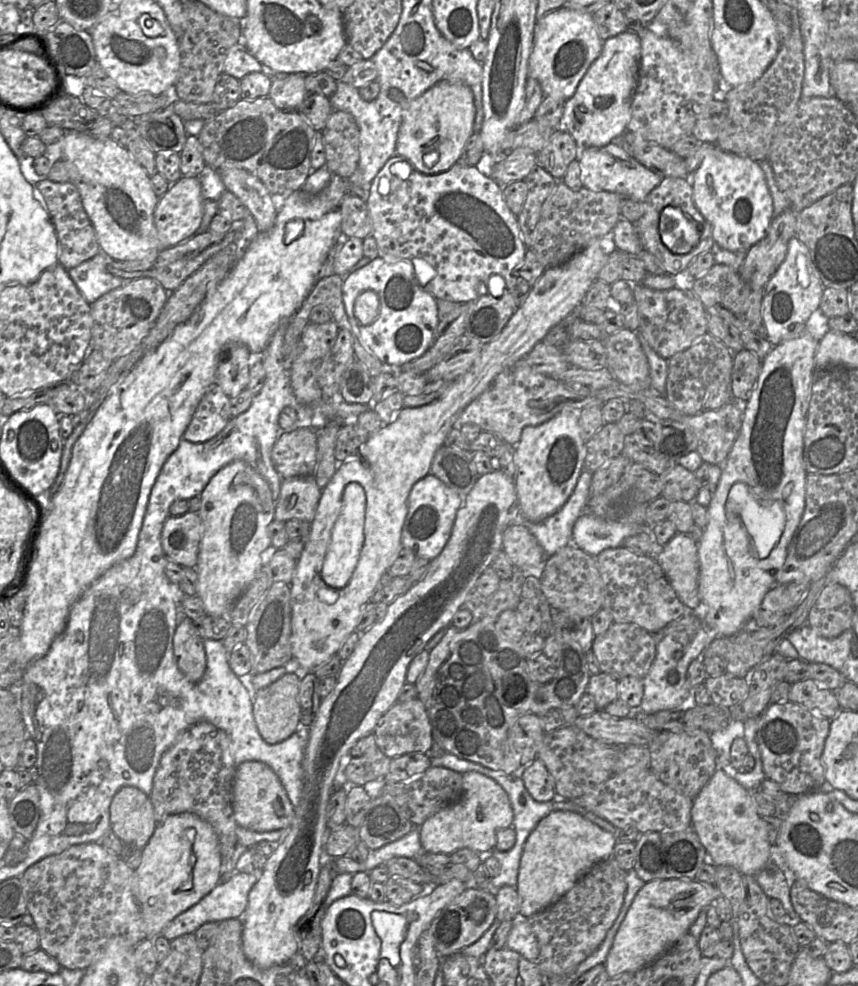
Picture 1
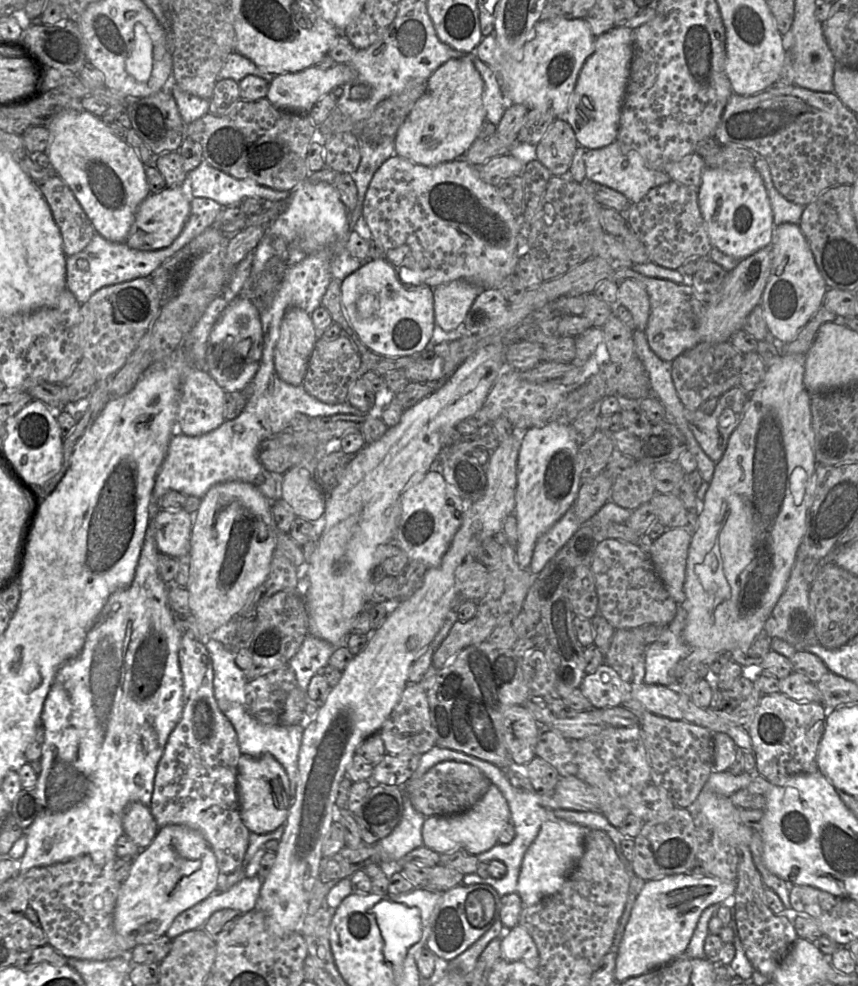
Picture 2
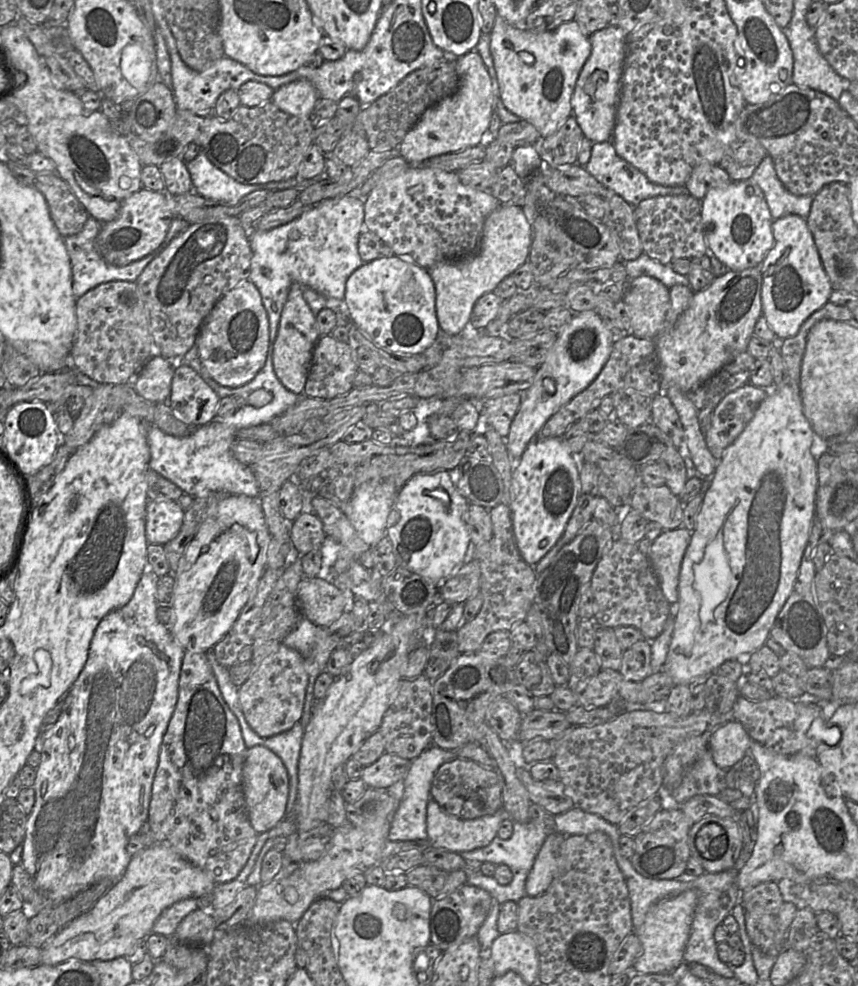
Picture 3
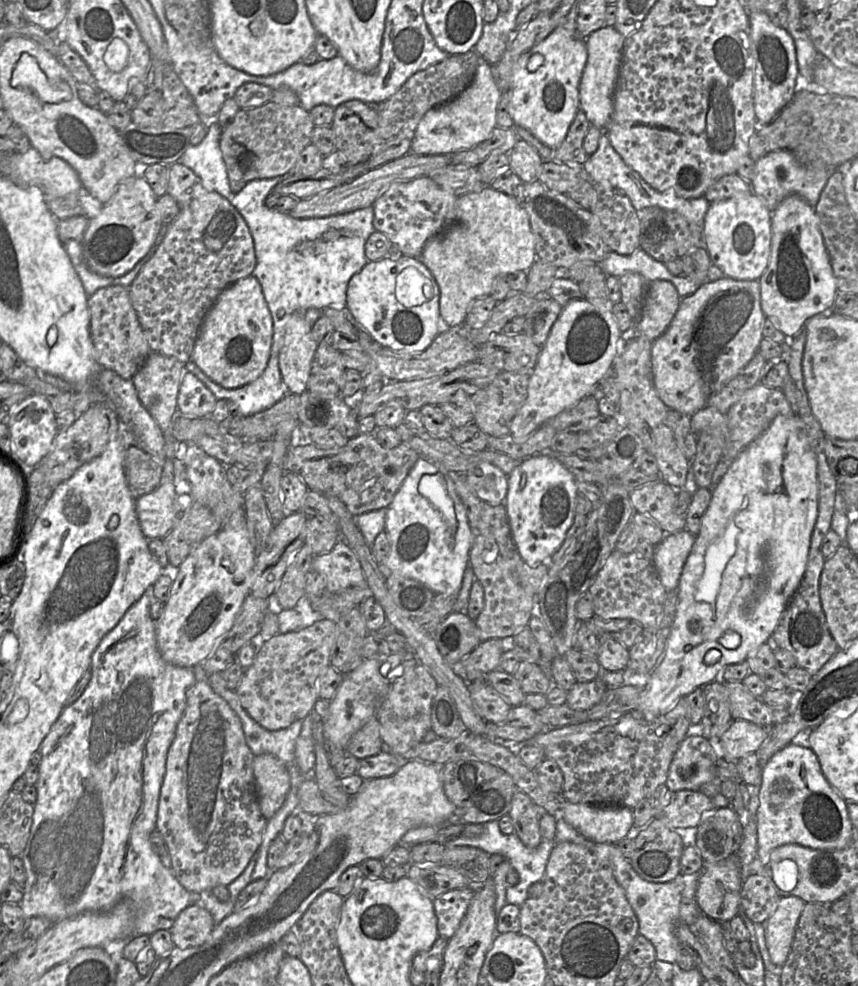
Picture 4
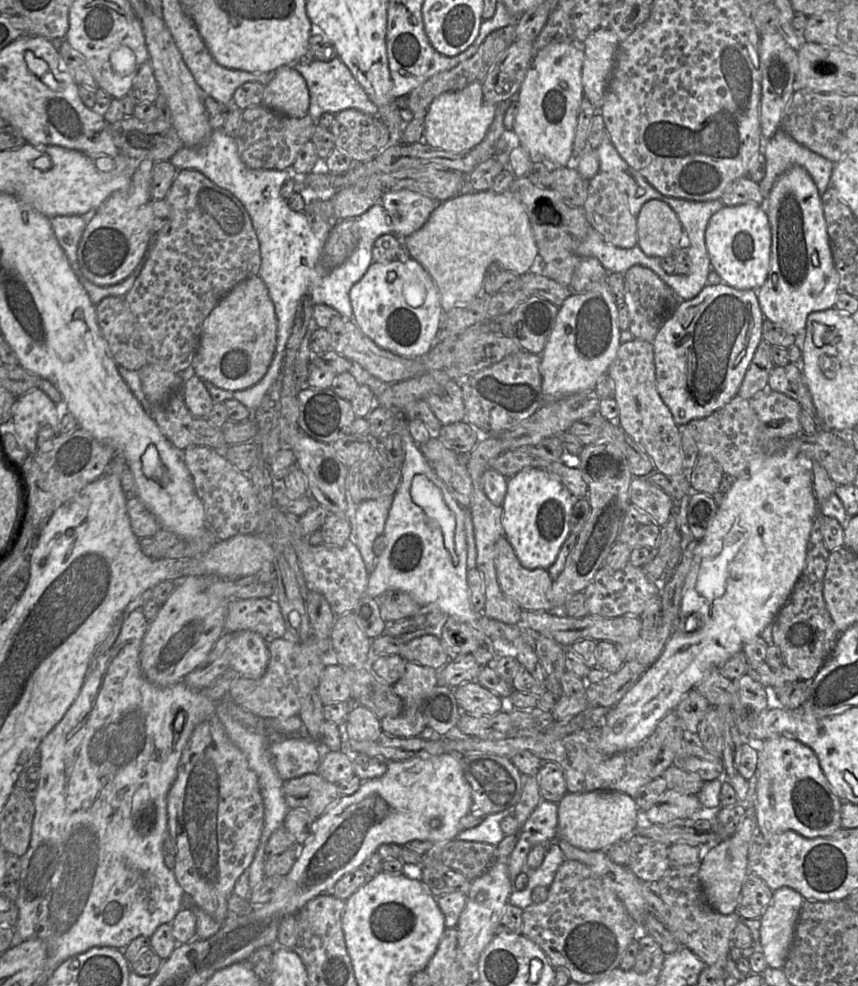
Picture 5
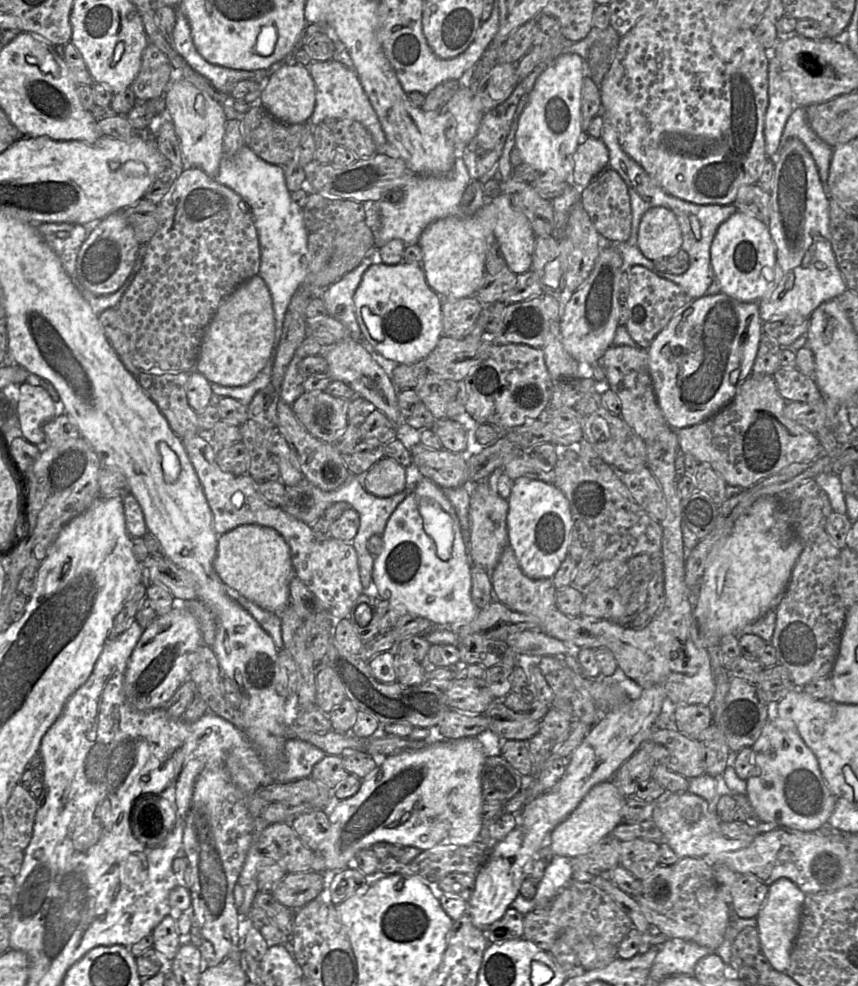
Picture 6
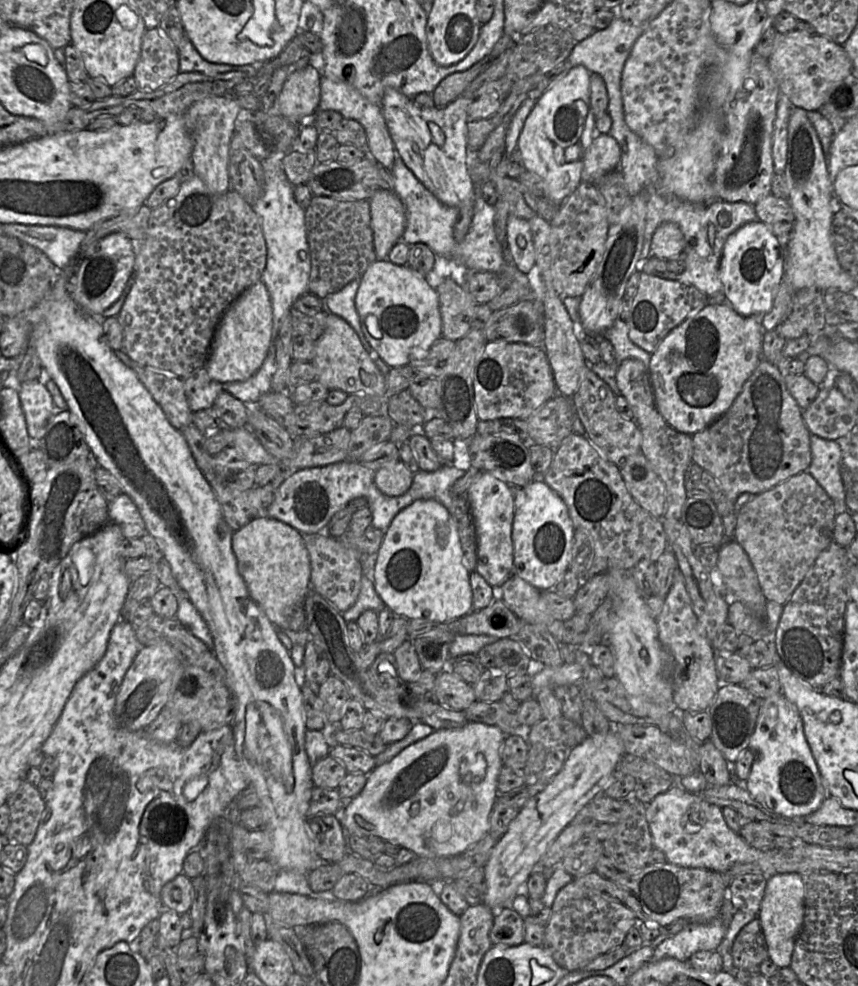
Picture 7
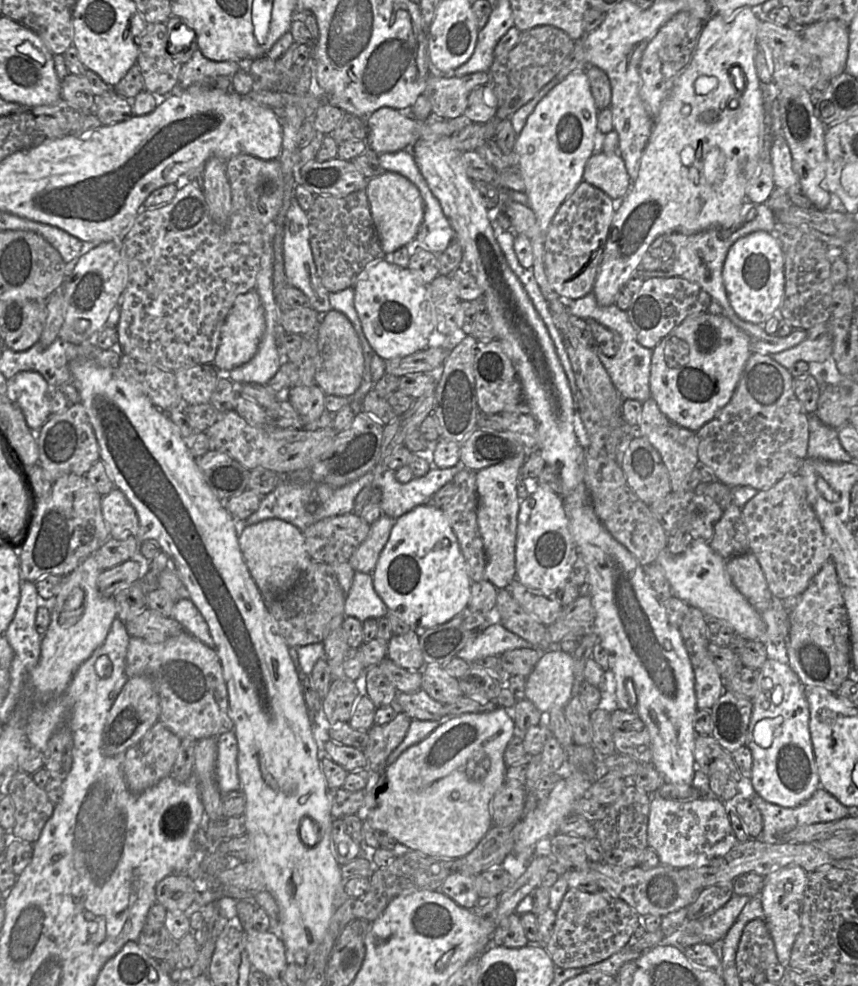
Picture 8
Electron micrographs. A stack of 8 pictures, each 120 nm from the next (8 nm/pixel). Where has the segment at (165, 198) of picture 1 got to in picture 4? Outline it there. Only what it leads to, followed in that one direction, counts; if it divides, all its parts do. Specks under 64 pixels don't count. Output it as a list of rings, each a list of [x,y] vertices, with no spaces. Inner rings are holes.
[[[142,175],[123,182],[101,213],[89,220],[83,239],[83,257],[88,268],[102,276],[119,277],[148,253],[163,226],[158,196]]]

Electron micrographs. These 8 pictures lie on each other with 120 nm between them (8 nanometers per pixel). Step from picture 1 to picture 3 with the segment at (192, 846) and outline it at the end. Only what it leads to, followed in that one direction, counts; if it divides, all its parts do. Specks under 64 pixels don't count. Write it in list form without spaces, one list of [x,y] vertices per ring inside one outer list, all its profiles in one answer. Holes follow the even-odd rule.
[[[153,843],[131,856],[123,876],[87,912],[75,918],[41,948],[41,964],[57,965],[69,959],[86,962],[128,956],[144,941],[160,916],[172,904],[187,898],[208,897],[216,883],[167,843]]]

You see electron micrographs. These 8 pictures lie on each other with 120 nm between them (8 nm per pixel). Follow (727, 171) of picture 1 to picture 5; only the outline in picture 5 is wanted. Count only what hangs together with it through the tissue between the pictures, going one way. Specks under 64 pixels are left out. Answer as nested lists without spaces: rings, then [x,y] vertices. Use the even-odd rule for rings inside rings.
[[[743,204],[722,207],[708,222],[705,244],[711,267],[723,283],[740,290],[757,291],[763,286],[771,254],[771,228],[765,206]]]

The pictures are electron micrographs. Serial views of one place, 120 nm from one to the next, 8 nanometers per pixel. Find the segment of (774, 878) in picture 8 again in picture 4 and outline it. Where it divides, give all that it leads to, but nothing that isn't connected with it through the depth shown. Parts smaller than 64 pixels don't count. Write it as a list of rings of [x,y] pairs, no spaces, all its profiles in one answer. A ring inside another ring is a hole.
[[[784,896],[775,912],[763,924],[772,962],[783,966],[791,950],[795,928],[806,902],[797,896]]]

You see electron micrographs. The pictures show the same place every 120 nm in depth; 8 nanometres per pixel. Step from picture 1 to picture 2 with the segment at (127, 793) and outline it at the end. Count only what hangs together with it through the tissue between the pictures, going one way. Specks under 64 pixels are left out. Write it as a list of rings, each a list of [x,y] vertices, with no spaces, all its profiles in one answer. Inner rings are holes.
[[[133,802],[125,809],[122,828],[123,834],[130,837],[140,849],[146,848],[159,830],[150,807],[139,802]]]

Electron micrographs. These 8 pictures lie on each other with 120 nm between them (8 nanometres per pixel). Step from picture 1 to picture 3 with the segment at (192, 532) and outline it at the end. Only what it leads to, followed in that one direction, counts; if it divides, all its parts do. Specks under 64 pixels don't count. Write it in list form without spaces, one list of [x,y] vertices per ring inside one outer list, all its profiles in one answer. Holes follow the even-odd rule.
[[[175,500],[148,501],[146,506],[146,539],[164,545],[178,534],[185,511]]]

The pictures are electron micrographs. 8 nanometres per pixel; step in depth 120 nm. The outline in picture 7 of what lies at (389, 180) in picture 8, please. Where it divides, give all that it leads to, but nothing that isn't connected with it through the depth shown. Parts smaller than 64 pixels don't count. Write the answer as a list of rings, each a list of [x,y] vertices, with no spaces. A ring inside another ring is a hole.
[[[378,189],[369,199],[371,227],[376,257],[387,259],[391,248],[405,230],[405,208],[394,191]]]

